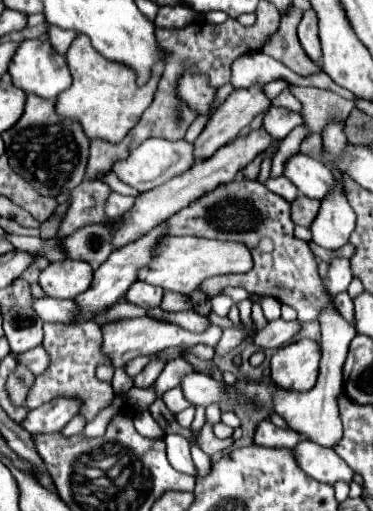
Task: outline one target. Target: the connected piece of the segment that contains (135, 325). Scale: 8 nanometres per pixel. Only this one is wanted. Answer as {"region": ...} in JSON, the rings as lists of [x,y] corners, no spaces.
{"region":[[[130,318],[130,320],[116,320],[106,322],[100,326],[102,330],[102,352],[110,358],[114,366],[114,392],[122,394],[128,392],[134,386],[134,378],[124,372],[124,366],[142,354],[156,354],[168,346],[180,346],[180,344],[195,344],[195,342],[207,342],[208,345],[215,345],[222,336],[222,330],[217,332],[208,331],[203,334],[188,332],[176,324],[158,322],[152,318]]]}

